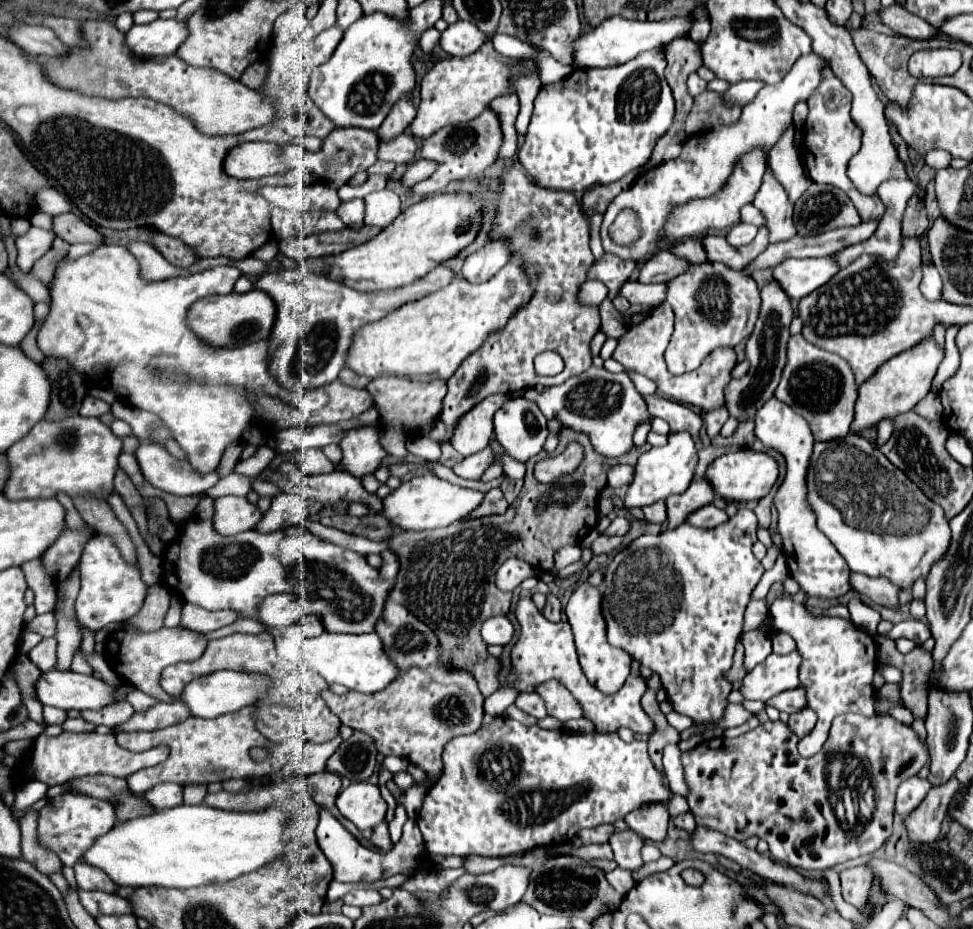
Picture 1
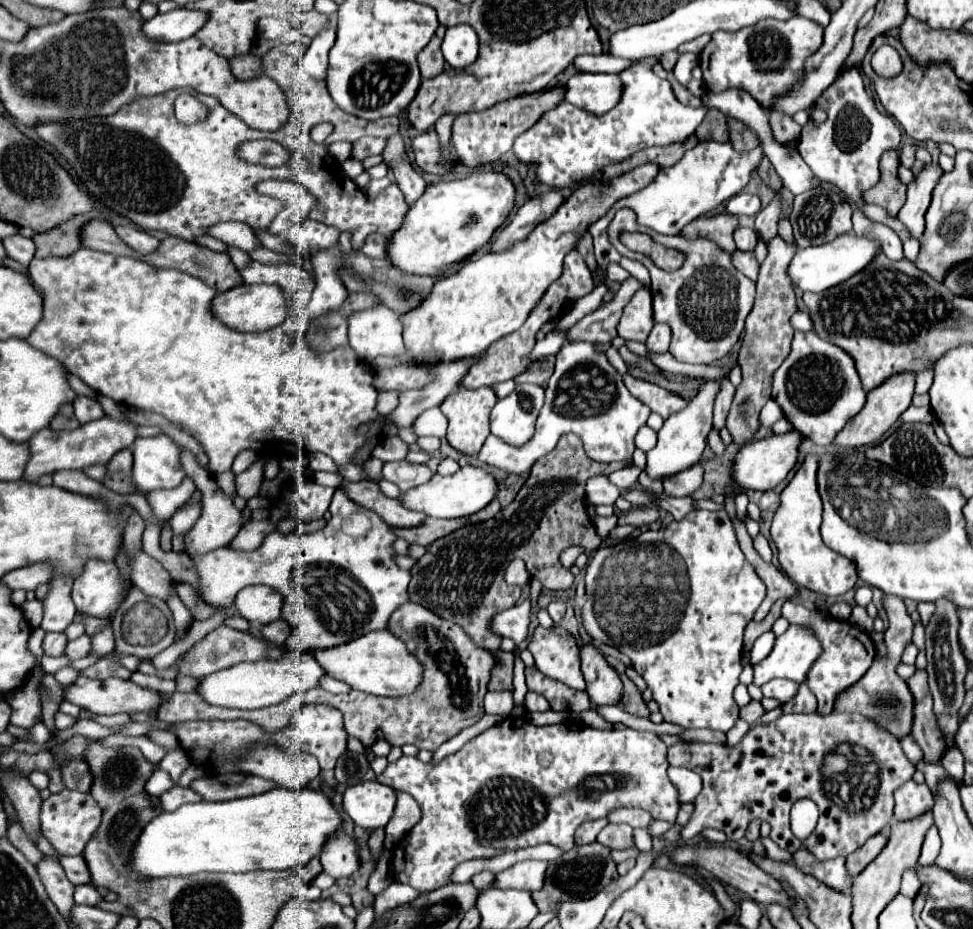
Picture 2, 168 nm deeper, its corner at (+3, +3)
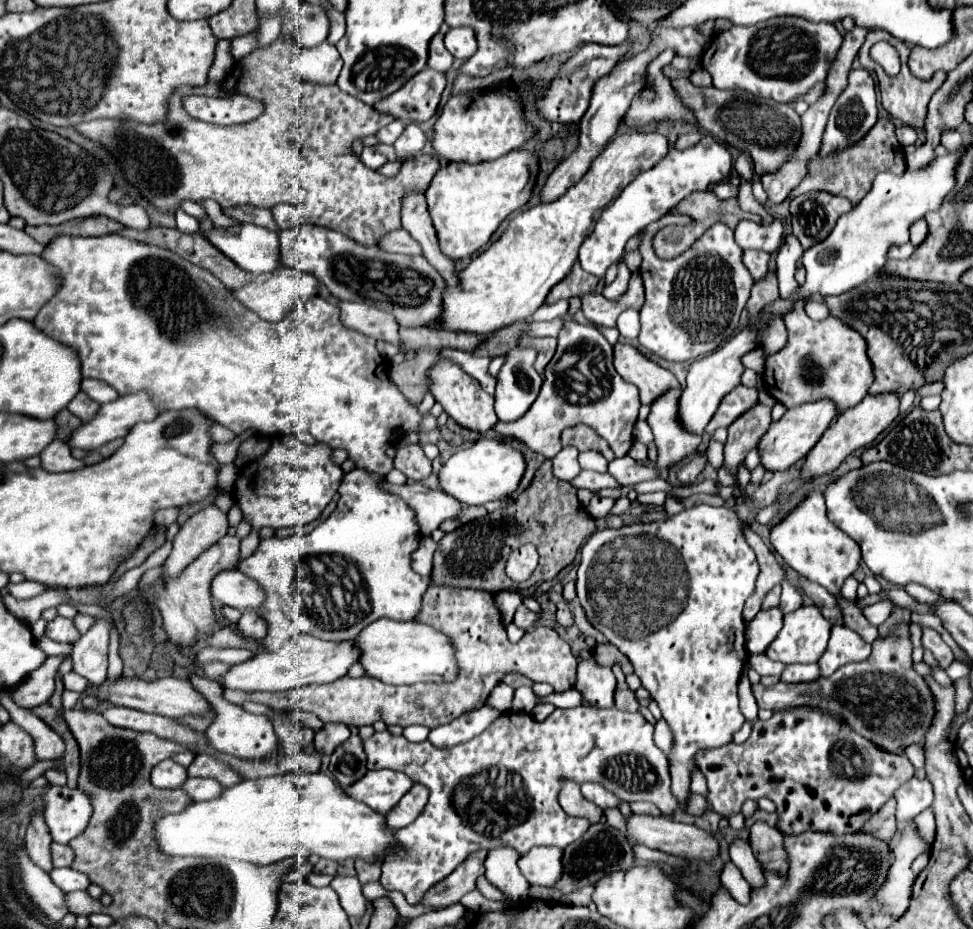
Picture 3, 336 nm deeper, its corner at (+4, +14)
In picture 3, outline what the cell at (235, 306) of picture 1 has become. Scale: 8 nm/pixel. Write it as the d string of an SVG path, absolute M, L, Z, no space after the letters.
M280 266L280 268L272 270L272 272L256 276L250 284L246 284L244 288L240 288L240 290L234 292L234 296L246 308L252 308L264 320L272 320L272 322L278 322L278 320L286 318L292 308L304 306L310 298L314 298L318 294L320 294L320 282L312 274L296 272L294 268L284 268L284 266Z

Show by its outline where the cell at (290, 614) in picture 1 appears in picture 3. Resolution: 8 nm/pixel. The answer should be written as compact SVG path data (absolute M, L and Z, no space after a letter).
M220 572L210 582L210 594L222 606L232 606L244 612L246 608L258 608L264 600L264 592L256 582L250 582L242 572Z

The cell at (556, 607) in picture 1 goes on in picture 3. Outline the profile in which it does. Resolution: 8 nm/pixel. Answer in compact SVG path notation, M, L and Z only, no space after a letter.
M558 602L558 612L556 612L556 618L558 618L558 624L568 628L574 624L572 620L572 612L570 612L570 606L566 602Z

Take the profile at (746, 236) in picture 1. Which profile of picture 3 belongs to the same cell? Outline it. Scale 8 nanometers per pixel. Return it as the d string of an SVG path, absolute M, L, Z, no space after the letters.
M742 220L736 226L736 242L744 250L778 250L782 244L782 236L784 228L780 220L774 220L770 226L762 226L752 220Z

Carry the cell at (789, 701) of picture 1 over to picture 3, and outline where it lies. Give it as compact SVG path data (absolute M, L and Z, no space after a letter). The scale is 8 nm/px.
M750 654L748 656L748 662L750 666L760 674L760 676L780 676L780 672L784 670L784 664L782 662L776 662L776 660L770 660L766 654Z

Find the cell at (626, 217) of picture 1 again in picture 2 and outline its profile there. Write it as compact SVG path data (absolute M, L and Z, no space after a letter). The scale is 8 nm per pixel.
M623 207L615 213L615 219L611 221L607 235L613 247L631 259L637 259L645 263L645 267L651 273L651 293L653 293L653 313L657 321L663 321L671 327L673 339L669 345L669 353L683 363L713 363L721 357L725 357L733 345L739 341L745 317L753 309L755 299L755 283L739 273L733 263L731 255L721 251L715 243L707 239L695 239L685 241L679 235L661 235L653 233L651 239L655 243L661 243L665 247L671 247L685 255L683 265L677 271L663 271L659 269L645 253L637 253L627 249L619 243L621 231L641 231L647 233L649 227L643 227L637 223L635 213L629 207Z

